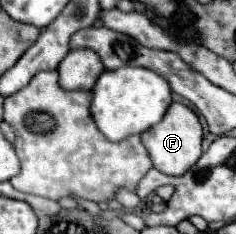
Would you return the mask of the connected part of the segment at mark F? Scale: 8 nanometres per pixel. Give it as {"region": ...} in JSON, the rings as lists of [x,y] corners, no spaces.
{"region":[[[171,103],[163,121],[159,121],[151,129],[147,129],[147,133],[141,133],[141,141],[149,153],[155,169],[159,169],[167,175],[183,175],[201,157],[203,129],[201,129],[199,117],[187,105]]]}

